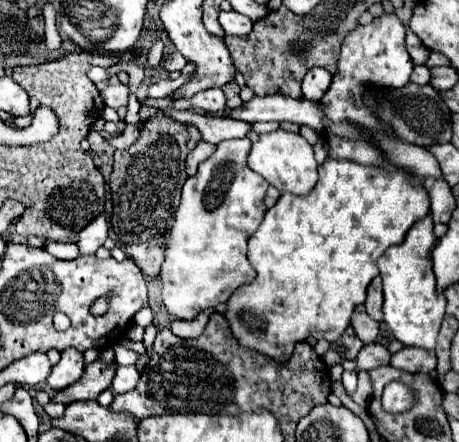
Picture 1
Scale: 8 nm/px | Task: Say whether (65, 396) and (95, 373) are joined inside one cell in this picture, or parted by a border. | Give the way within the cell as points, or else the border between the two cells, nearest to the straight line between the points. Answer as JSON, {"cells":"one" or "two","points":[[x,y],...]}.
{"cells":"one","points":[[79,391]]}

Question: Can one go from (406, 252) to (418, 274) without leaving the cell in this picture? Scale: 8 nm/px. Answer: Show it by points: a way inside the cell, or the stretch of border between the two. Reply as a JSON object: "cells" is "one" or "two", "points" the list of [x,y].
{"cells":"one","points":[[408,264]]}

